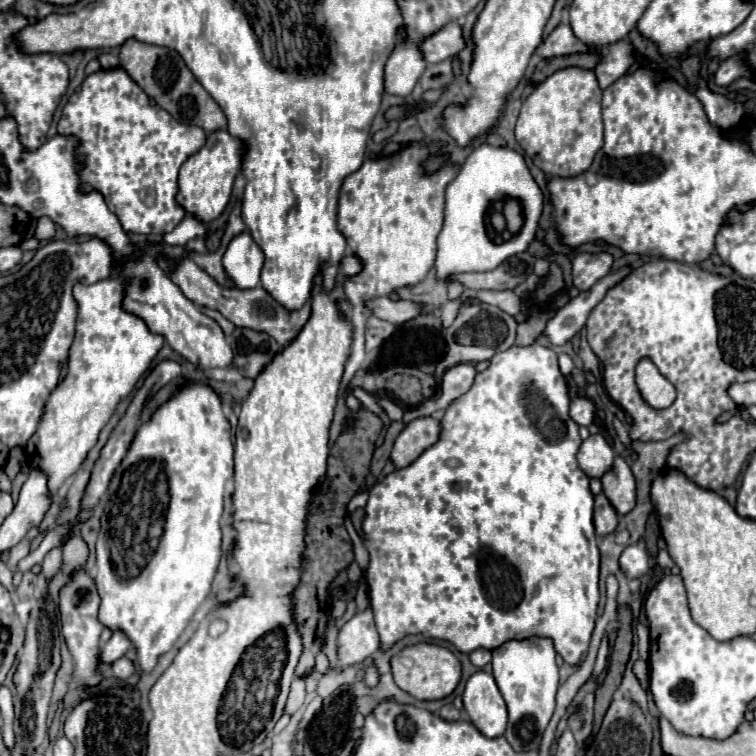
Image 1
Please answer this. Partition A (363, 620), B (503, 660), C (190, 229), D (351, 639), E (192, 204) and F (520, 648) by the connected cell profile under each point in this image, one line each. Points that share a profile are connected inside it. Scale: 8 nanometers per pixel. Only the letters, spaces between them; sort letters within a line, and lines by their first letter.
A D
B F
C
E

